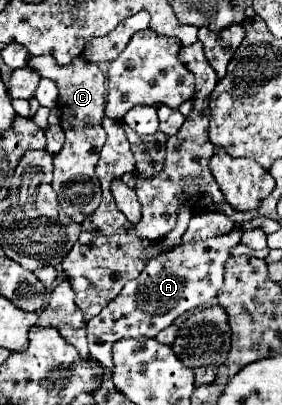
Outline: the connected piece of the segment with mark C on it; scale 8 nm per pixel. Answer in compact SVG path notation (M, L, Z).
M31 56L29 66L33 66L41 78L51 78L59 86L59 110L61 128L65 130L65 146L55 158L53 170L53 190L57 192L63 212L73 218L73 222L83 222L91 212L97 210L101 200L101 186L95 176L95 164L105 144L105 130L101 126L105 110L105 76L97 64L83 58L75 58L67 66L57 66L53 56Z

